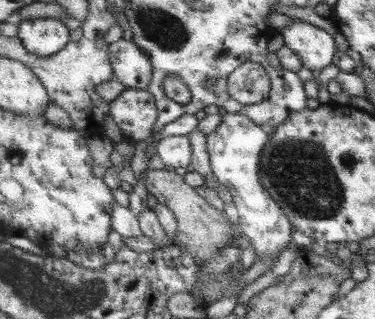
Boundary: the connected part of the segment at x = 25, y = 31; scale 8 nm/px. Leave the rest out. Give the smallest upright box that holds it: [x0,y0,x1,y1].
[18,18,71,57]

